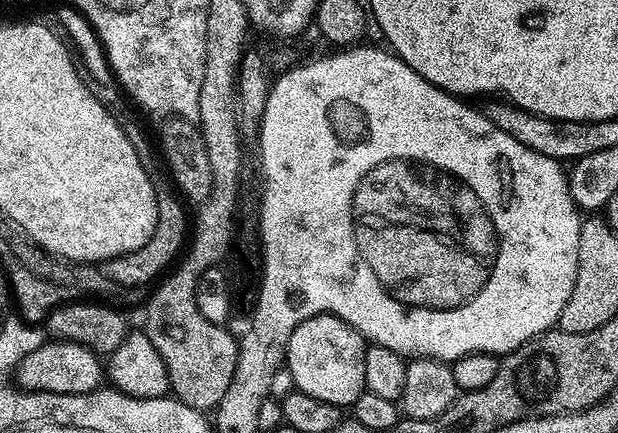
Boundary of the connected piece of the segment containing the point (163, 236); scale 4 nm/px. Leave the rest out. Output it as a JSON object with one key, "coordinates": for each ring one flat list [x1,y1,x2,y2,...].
{"coordinates":[[155,173,155,181,159,181,157,227,153,227,153,235,149,235,149,243,145,243,145,247,137,247,137,251,129,251,125,255,104,261,101,265,105,279,113,279,113,283,121,287,143,289,147,284,150,286,180,256,189,237,189,213,183,210,184,202,177,196,168,174,159,177,159,173]]}

